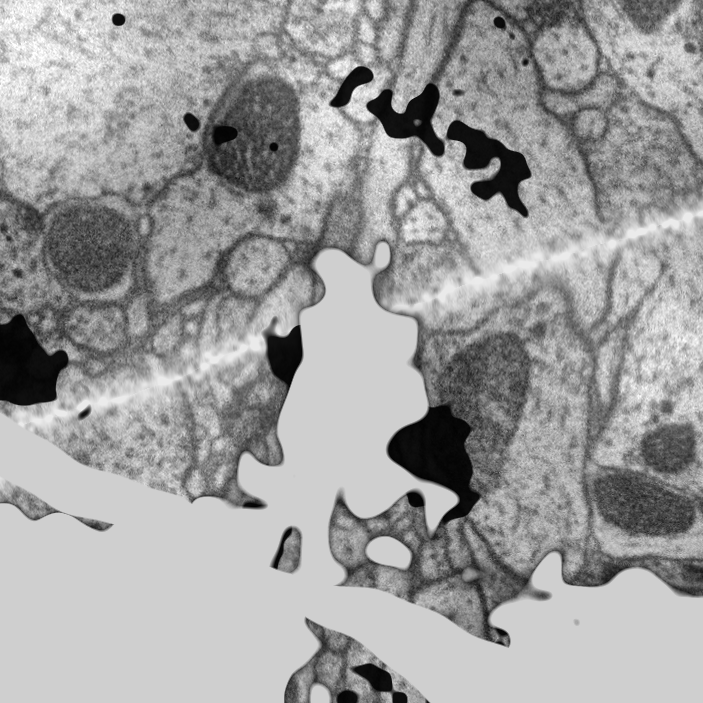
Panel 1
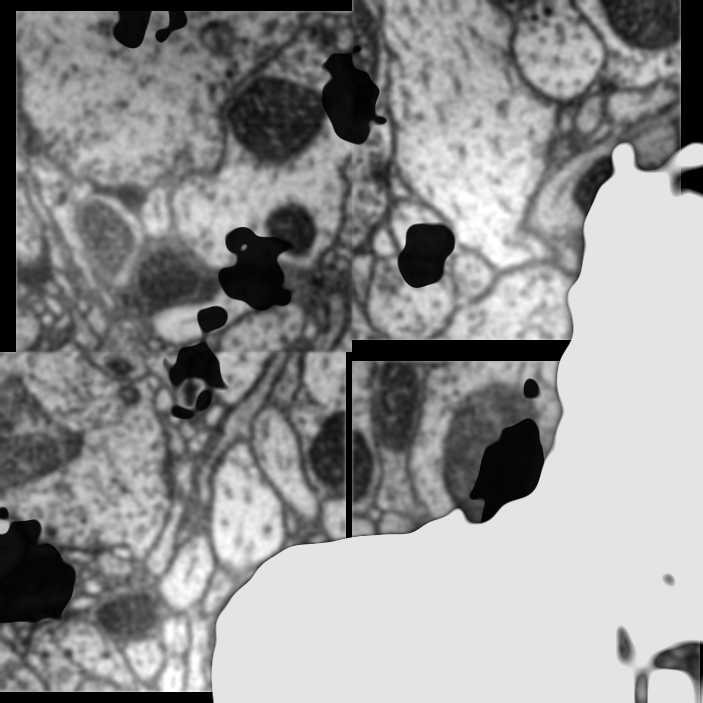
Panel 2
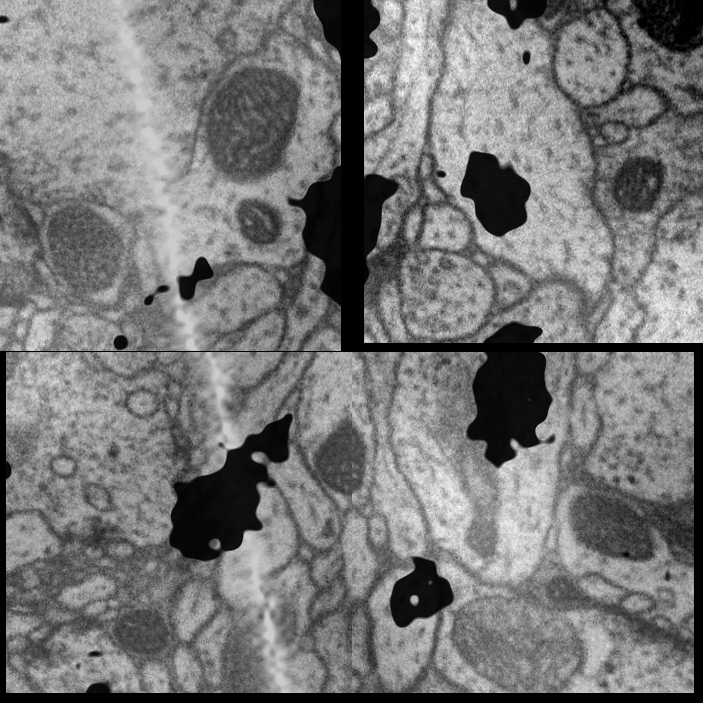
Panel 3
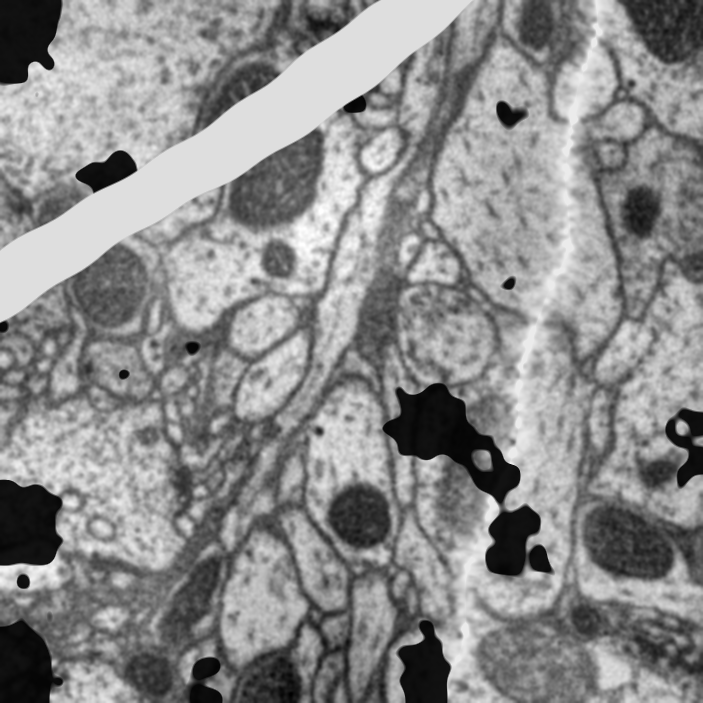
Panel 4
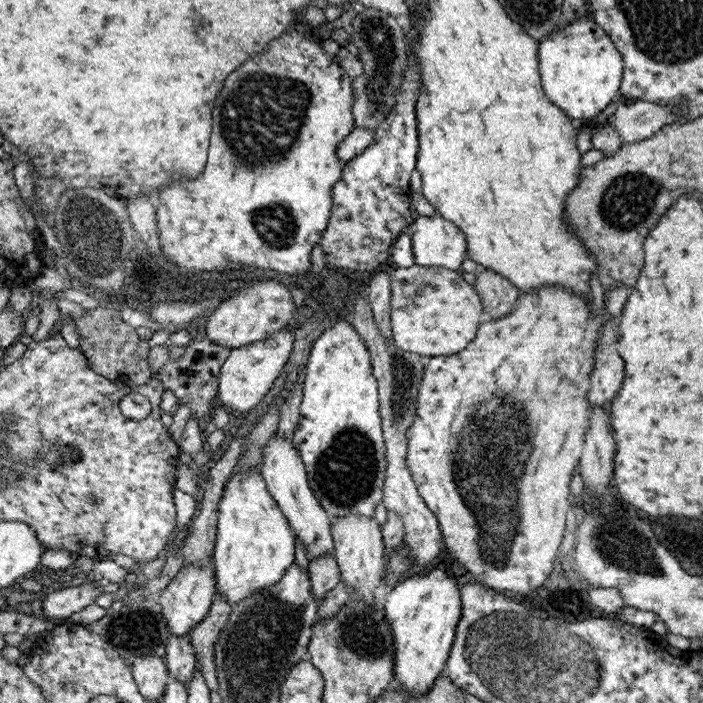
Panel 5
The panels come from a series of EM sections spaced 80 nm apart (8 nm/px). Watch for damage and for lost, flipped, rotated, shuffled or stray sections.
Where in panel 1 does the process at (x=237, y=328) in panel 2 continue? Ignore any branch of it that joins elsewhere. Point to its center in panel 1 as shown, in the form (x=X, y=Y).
(x=254, y=267)

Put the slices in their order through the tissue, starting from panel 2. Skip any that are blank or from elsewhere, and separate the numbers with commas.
2, 5, 3, 4, 1

